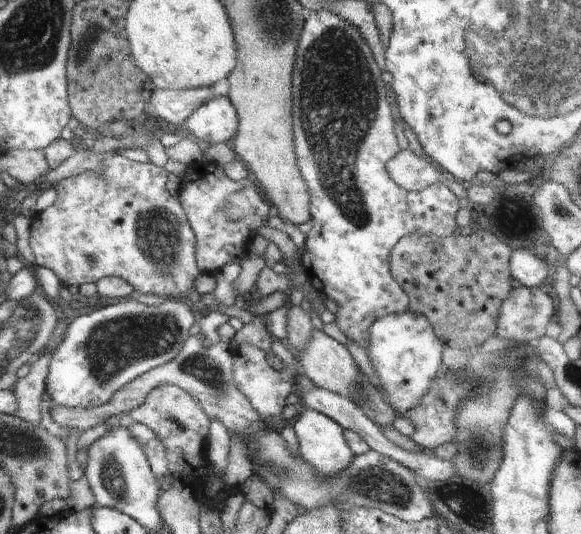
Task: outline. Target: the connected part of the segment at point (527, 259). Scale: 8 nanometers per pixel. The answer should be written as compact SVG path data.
M526 248L514 249L510 258L510 274L522 287L539 288L548 276L548 264Z

